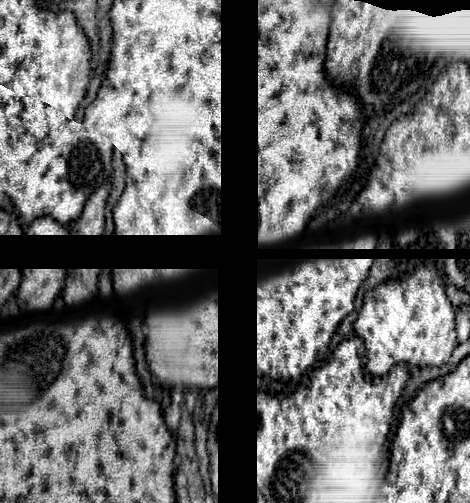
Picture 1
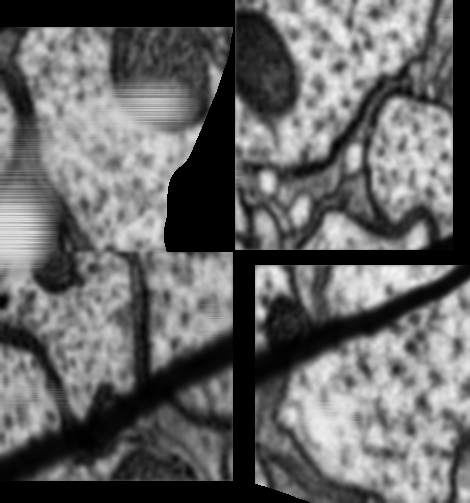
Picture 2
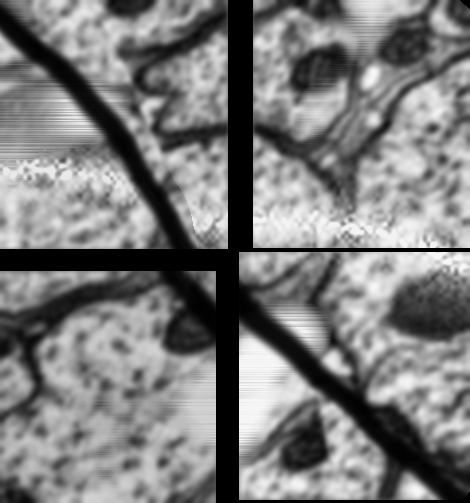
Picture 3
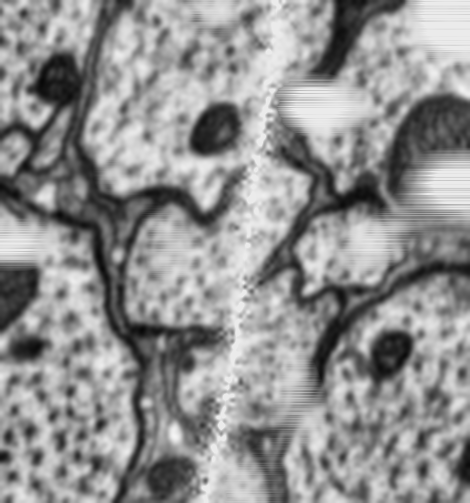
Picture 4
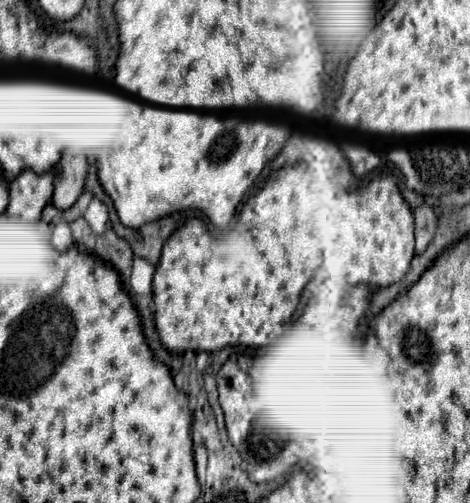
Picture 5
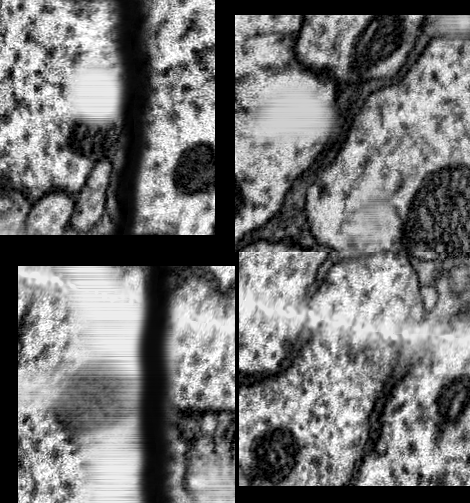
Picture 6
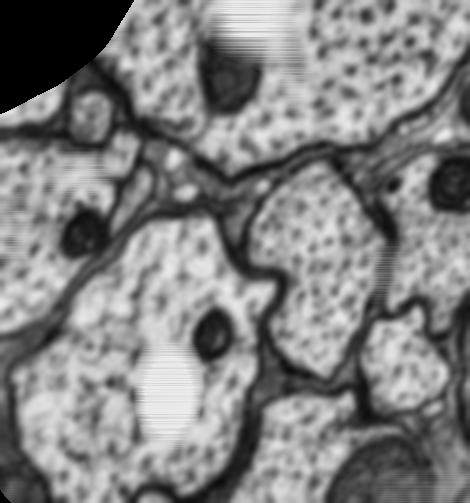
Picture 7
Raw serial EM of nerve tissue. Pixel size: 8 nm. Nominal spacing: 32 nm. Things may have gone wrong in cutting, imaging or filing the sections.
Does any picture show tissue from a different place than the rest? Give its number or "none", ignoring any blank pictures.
none

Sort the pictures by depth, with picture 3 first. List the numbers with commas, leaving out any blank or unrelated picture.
3, 6, 4, 7, 1, 2, 5

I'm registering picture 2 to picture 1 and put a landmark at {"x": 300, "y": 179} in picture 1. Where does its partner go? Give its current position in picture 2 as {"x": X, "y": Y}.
{"x": 467, "y": 328}

